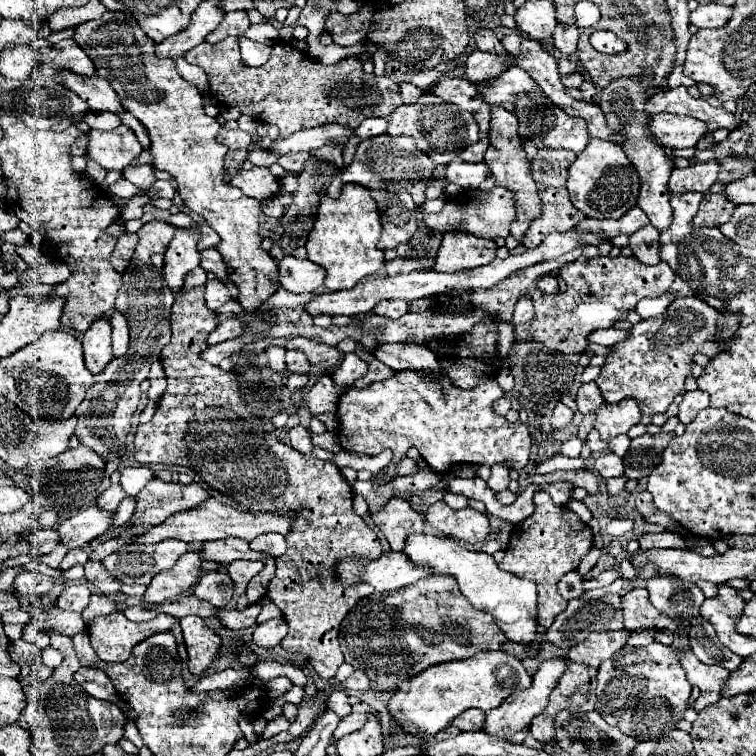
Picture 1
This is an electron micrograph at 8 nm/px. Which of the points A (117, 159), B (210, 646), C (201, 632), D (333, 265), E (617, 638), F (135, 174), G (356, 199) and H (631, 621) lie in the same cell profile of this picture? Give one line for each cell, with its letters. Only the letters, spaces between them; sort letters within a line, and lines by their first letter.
A
B C
D G
E
F
H

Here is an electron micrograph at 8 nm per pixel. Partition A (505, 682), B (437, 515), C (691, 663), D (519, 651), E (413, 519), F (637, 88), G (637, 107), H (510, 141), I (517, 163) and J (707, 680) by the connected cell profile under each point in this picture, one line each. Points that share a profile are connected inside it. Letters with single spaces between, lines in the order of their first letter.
A
B
C J
D
E
F G
H I

